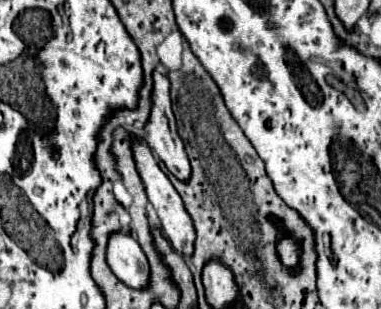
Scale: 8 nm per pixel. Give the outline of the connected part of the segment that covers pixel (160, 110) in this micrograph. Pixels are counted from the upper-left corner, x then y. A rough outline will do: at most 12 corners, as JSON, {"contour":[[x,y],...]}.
{"contour":[[155,71],[145,143],[179,181],[191,165],[177,133],[169,79]]}

